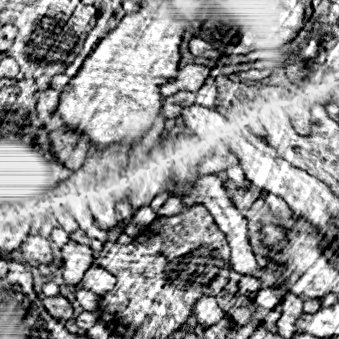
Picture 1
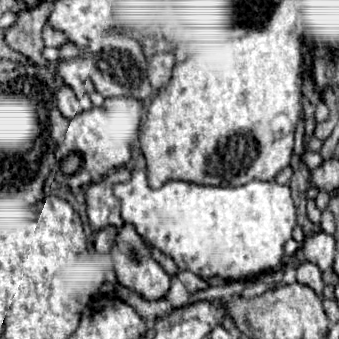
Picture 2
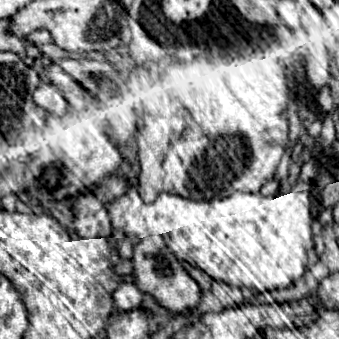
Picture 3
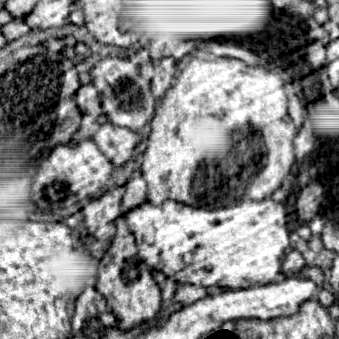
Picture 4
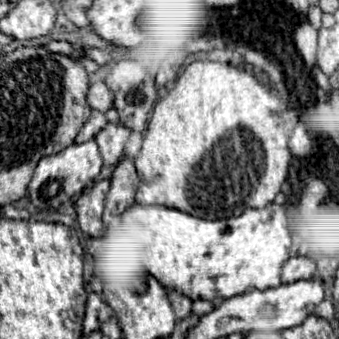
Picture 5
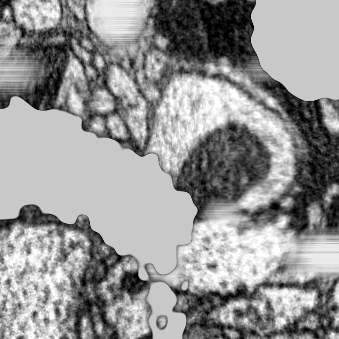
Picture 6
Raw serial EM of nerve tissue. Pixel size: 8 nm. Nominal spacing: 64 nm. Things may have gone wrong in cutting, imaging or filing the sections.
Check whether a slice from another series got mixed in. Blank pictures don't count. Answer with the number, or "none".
1

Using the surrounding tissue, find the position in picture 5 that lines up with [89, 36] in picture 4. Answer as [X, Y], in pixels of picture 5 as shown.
[89, 39]

